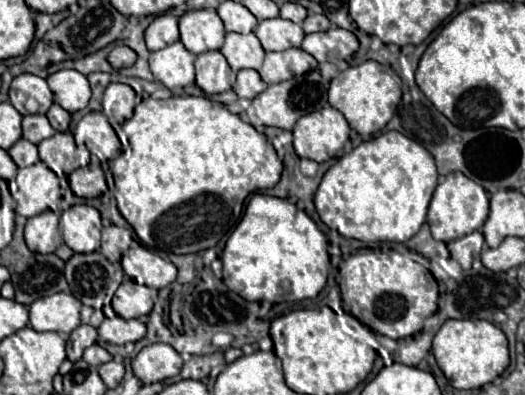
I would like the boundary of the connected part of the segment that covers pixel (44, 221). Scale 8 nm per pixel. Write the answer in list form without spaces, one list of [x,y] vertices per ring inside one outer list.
[[[47,210],[29,218],[25,224],[25,242],[29,250],[35,250],[39,254],[55,252],[59,244],[63,244],[59,230],[59,216]]]

